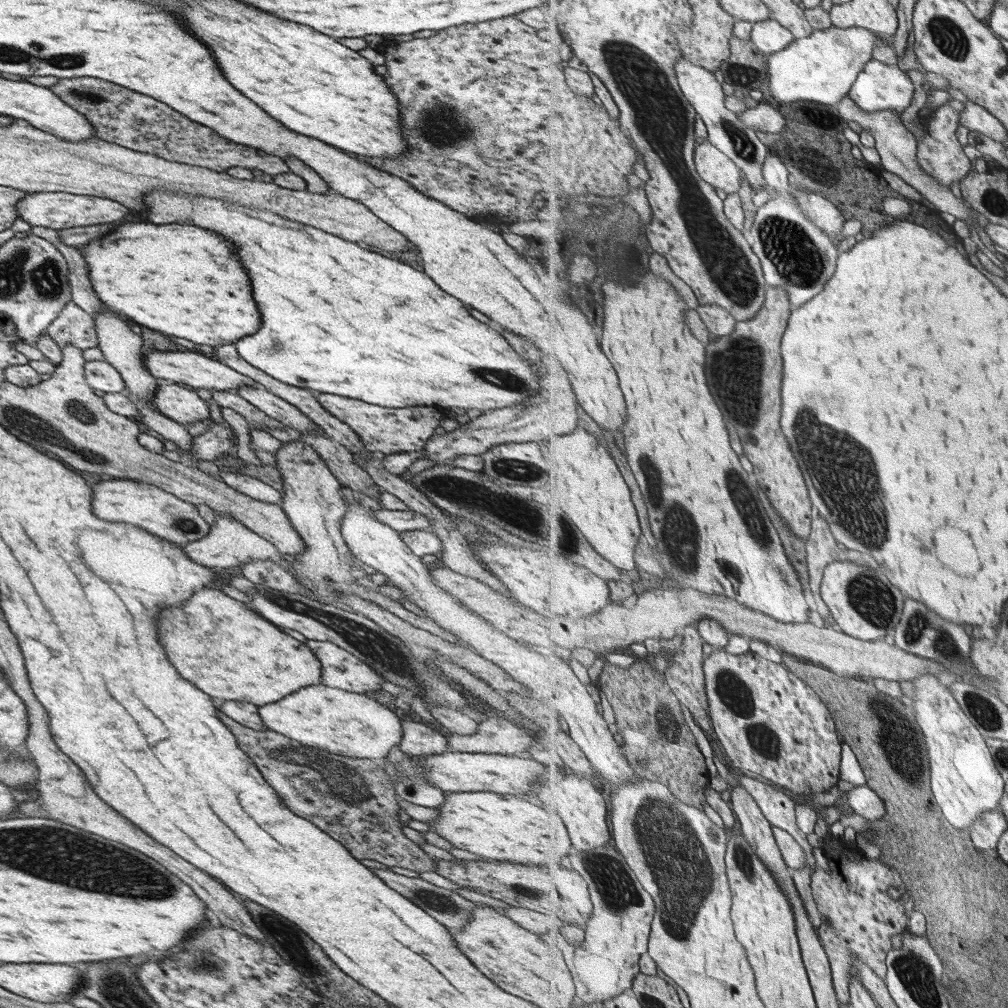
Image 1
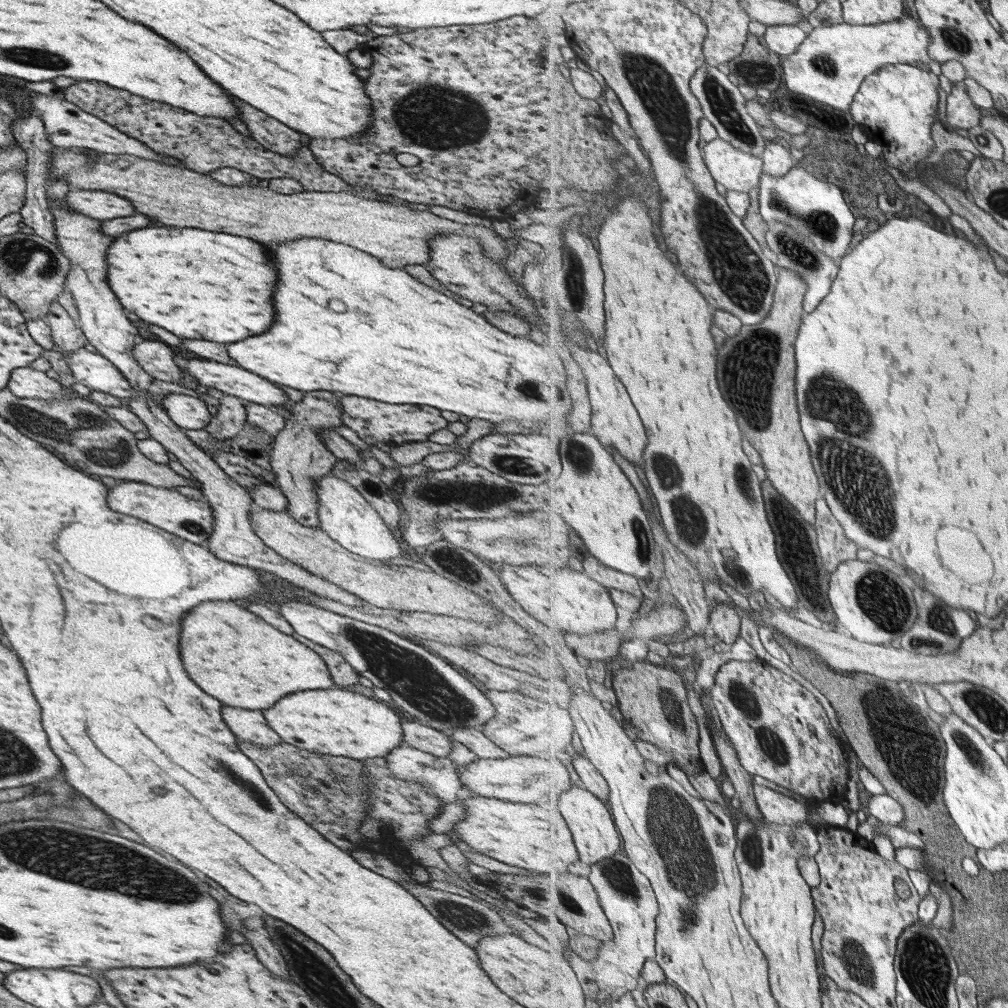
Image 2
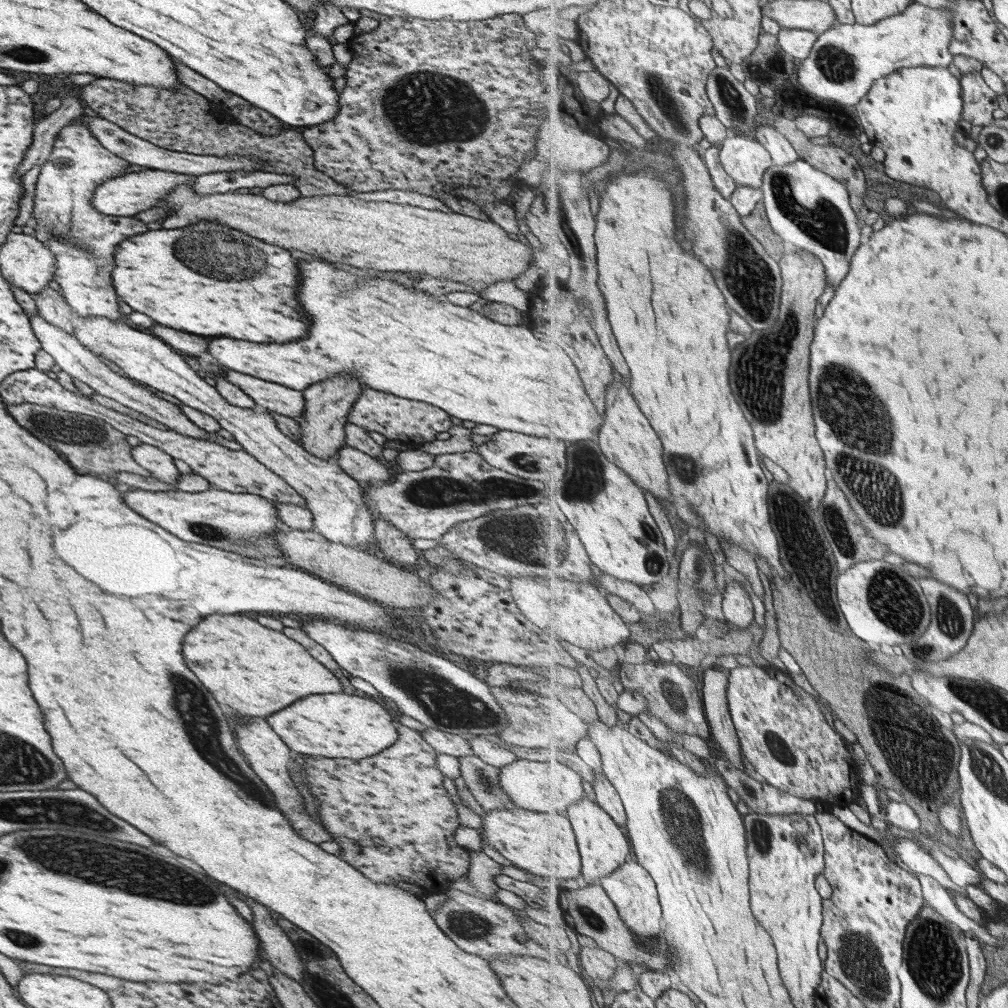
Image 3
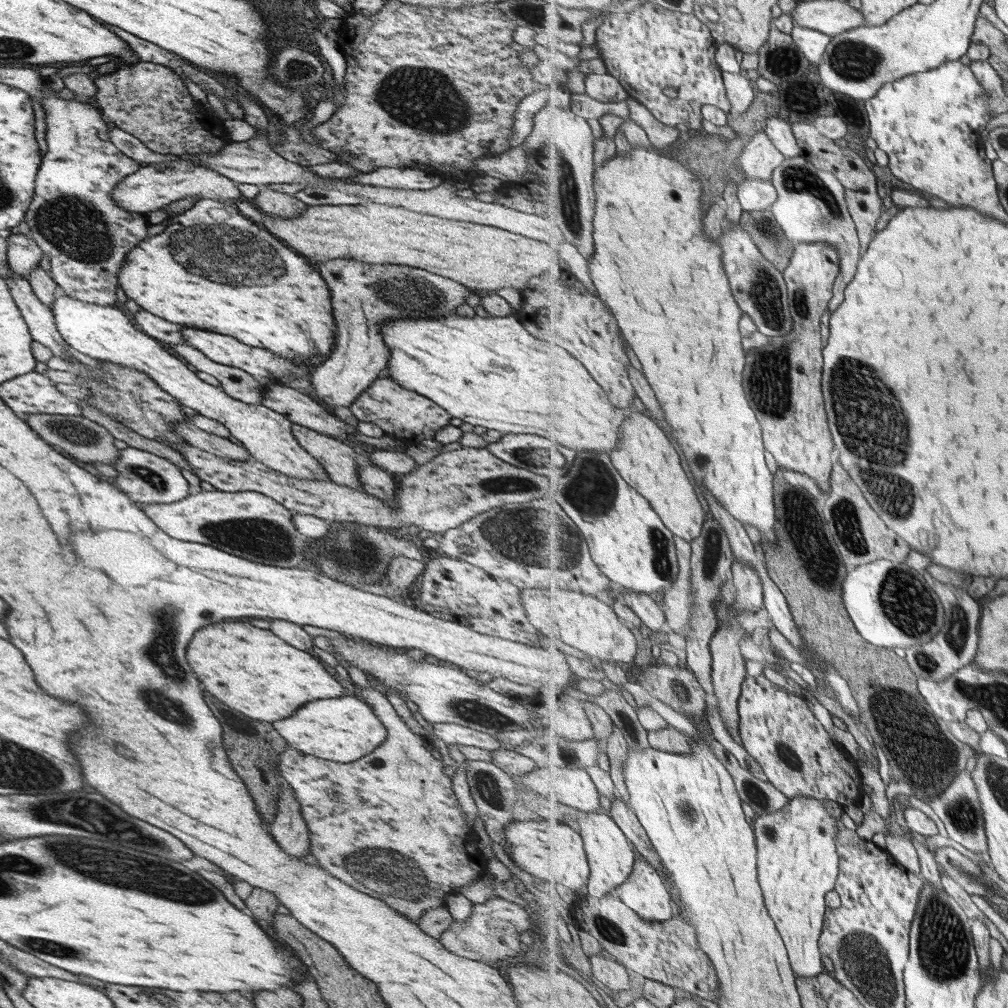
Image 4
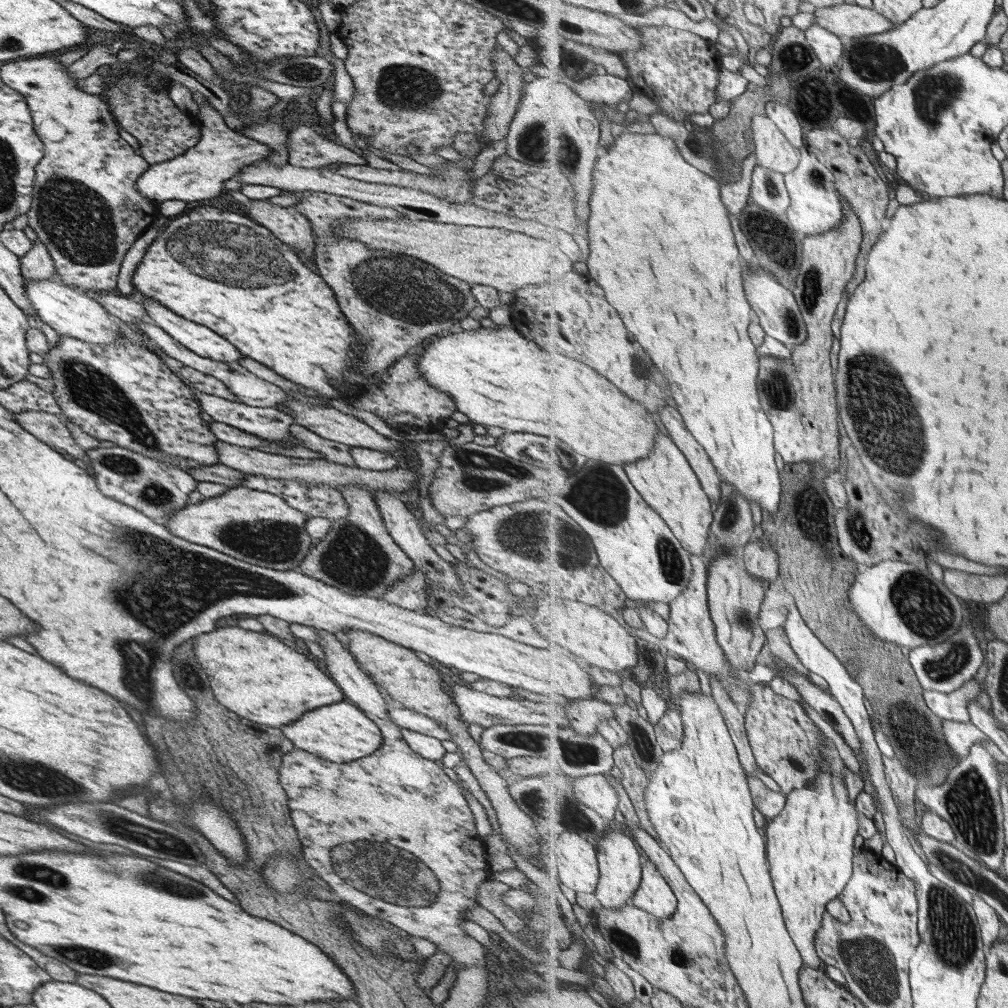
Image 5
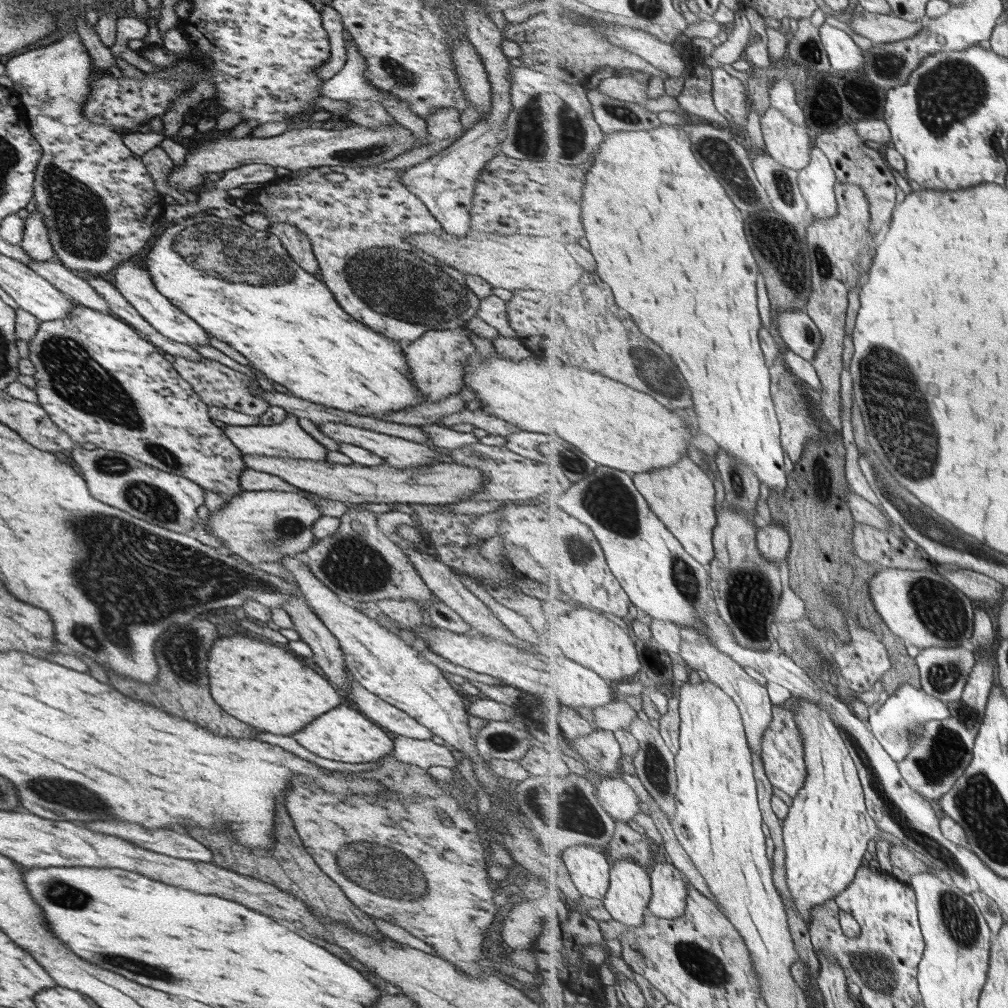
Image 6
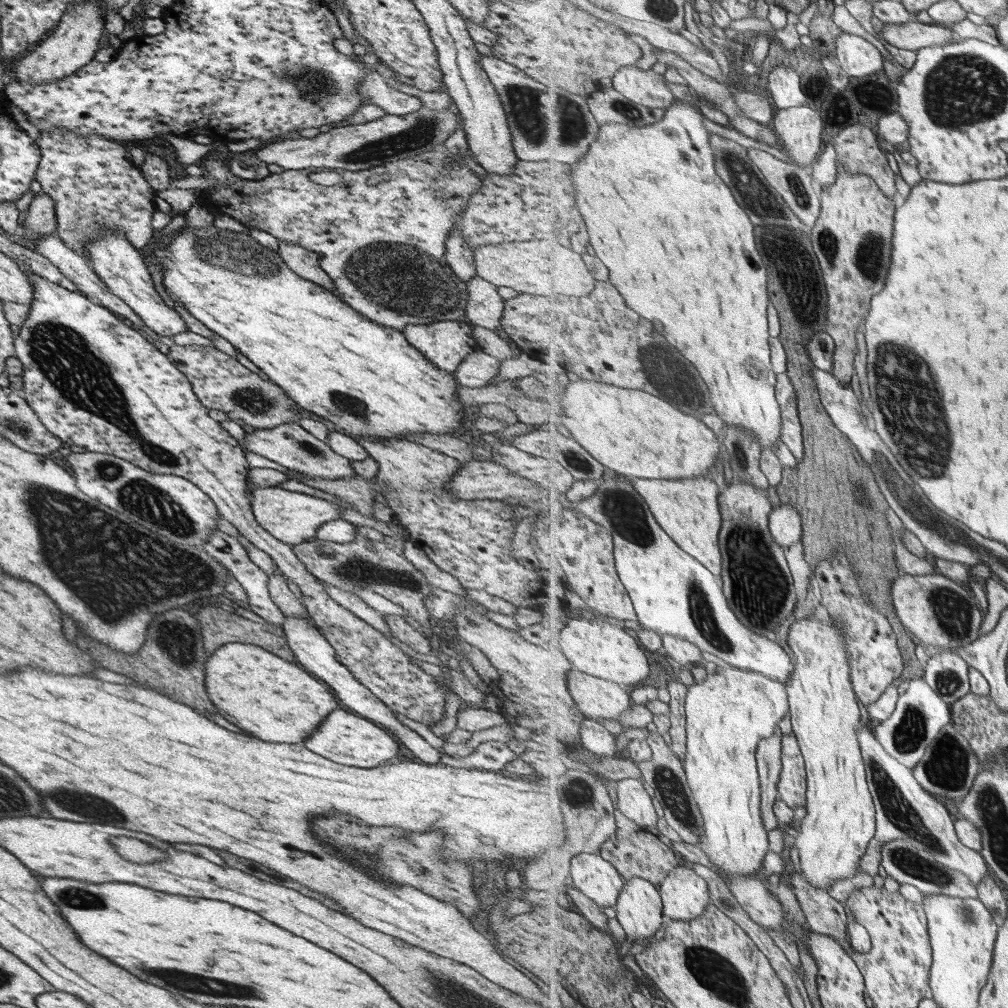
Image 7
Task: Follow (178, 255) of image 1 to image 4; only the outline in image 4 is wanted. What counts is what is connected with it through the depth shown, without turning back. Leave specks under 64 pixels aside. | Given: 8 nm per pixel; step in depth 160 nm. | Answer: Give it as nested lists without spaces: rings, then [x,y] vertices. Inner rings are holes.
[[[211,199],[198,200],[181,214],[169,216],[164,223],[163,232],[141,240],[125,256],[125,262],[119,268],[116,280],[125,296],[129,296],[133,302],[137,302],[137,306],[147,310],[149,314],[155,314],[173,324],[181,324],[185,328],[201,328],[217,334],[227,334],[243,342],[245,346],[271,350],[281,358],[297,362],[313,360],[315,356],[327,356],[333,346],[335,324],[331,318],[329,292],[323,280],[319,278],[319,273],[311,268],[306,258],[279,239],[273,238],[265,230],[259,230],[256,224],[239,214],[231,203]],[[249,272],[257,272],[259,278],[255,281],[249,279]],[[237,276],[247,276],[242,281],[242,285],[247,288],[233,286],[233,280]]]

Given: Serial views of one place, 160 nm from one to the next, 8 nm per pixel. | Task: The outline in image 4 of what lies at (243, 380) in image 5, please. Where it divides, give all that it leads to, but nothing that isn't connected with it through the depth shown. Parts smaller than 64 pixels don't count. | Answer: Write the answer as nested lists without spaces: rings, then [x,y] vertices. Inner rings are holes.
[[[173,343],[169,346],[195,370],[218,380],[219,388],[227,396],[250,405],[261,402],[266,381],[258,380],[240,368],[213,362],[186,343]]]

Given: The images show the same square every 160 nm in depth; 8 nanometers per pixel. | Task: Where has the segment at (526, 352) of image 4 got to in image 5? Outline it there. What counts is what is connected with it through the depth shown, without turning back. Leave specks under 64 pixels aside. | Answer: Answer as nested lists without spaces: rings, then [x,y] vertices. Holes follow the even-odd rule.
[[[510,323],[507,326],[501,324],[496,329],[485,329],[484,327],[476,328],[475,330],[458,330],[454,329],[444,334],[433,335],[429,346],[425,348],[425,352],[421,354],[419,362],[416,362],[419,374],[433,388],[439,389],[441,392],[451,396],[457,404],[456,410],[467,416],[468,420],[474,424],[481,424],[483,427],[499,426],[503,431],[523,432],[531,434],[539,434],[539,436],[561,436],[561,440],[565,440],[569,446],[573,446],[577,452],[581,452],[587,458],[595,458],[600,462],[613,464],[623,467],[627,463],[635,463],[641,459],[649,457],[651,451],[655,449],[655,439],[661,433],[659,424],[656,424],[657,414],[652,413],[642,402],[633,400],[629,395],[623,394],[623,391],[614,383],[611,382],[605,375],[599,374],[592,366],[587,366],[587,363],[573,359],[563,353],[547,354],[541,352],[533,342],[527,342],[525,337],[519,334]]]

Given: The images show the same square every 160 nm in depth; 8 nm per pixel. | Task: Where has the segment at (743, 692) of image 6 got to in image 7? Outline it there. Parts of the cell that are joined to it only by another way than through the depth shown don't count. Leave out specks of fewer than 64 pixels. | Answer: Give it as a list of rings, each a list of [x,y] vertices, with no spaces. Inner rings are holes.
[[[777,729],[774,736],[764,738],[758,746],[758,769],[762,782],[762,821],[769,832],[780,826],[774,804],[779,799],[778,784],[783,772],[783,737],[783,732]]]

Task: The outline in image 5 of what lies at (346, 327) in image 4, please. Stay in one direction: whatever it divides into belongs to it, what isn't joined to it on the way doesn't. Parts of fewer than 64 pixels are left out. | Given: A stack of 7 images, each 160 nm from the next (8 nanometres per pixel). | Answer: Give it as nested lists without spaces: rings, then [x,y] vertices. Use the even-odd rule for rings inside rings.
[[[286,191],[286,193],[298,196],[297,204],[292,207],[307,219],[312,235],[315,236],[313,264],[318,268],[318,275],[323,282],[335,294],[341,314],[347,318],[349,326],[359,334],[365,346],[363,358],[359,358],[364,377],[377,375],[386,370],[387,366],[391,366],[405,354],[407,346],[413,348],[417,344],[423,344],[425,338],[456,329],[459,320],[468,316],[468,312],[476,307],[477,302],[466,282],[442,273],[418,258],[386,250],[368,249],[367,246],[362,245],[362,242],[355,239],[337,238],[333,234],[334,226],[344,222],[348,217],[370,218],[371,220],[402,218],[403,216],[396,210],[321,191]]]

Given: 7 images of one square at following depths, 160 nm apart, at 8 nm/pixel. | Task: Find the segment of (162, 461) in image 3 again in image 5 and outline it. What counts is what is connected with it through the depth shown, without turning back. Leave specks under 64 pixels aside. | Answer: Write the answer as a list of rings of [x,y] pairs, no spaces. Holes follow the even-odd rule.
[[[116,445],[86,450],[85,455],[89,459],[88,472],[95,479],[103,497],[123,502],[160,525],[164,524],[168,516],[189,504],[189,495],[196,490],[196,480],[184,470]]]

